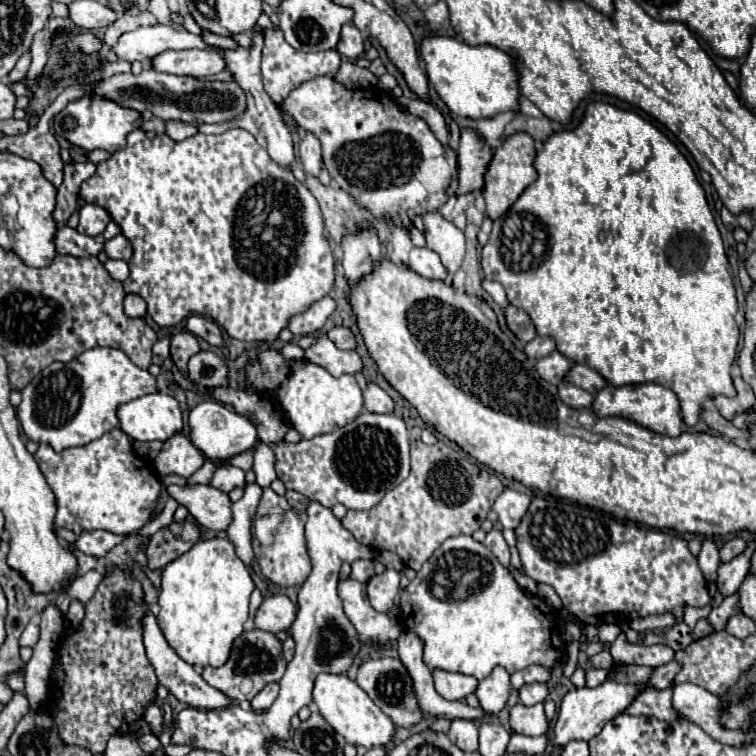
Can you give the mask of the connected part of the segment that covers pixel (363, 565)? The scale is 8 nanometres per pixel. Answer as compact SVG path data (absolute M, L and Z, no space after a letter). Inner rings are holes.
M370 560L352 562L352 578L360 582L368 582L370 580Z

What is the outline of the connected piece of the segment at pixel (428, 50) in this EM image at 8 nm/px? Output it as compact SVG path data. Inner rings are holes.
M428 36L420 44L420 52L428 80L450 112L478 120L518 110L518 76L512 58L502 50L488 44L470 46L448 36Z

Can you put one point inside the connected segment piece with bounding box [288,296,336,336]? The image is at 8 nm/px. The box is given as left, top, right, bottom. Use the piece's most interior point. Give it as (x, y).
(311, 320)

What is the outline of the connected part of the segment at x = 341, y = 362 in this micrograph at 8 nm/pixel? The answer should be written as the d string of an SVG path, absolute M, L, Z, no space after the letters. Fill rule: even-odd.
M320 334L316 342L304 350L304 360L326 368L332 376L354 374L362 370L360 356L354 350L338 350L334 342L326 338L326 334Z

